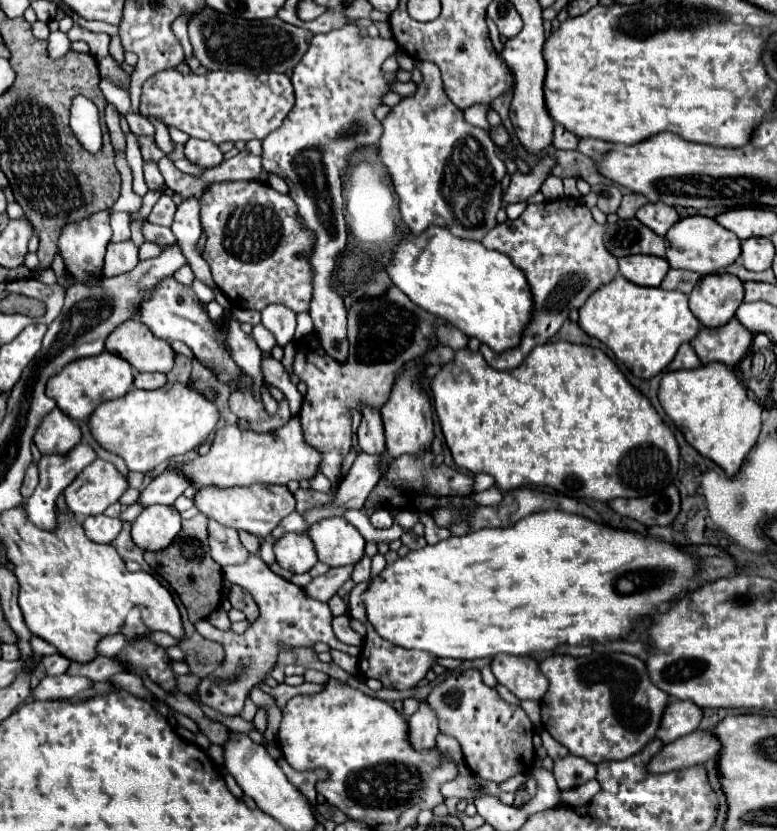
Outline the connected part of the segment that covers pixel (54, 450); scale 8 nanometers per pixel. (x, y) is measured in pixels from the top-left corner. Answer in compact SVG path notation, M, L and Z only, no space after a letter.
M54 408L38 424L34 432L34 442L42 454L66 454L82 438L78 424L74 424L60 408Z

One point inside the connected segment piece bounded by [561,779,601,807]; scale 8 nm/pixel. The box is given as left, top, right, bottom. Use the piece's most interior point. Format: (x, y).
(576, 797)

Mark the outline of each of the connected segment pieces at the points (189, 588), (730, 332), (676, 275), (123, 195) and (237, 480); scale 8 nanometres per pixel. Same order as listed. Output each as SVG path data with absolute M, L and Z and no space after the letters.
M198 514L198 516L190 518L190 520L184 520L182 522L182 530L178 532L178 536L172 540L170 546L166 546L164 550L156 550L156 552L148 550L144 554L144 558L150 564L150 568L160 578L164 578L174 588L174 592L178 592L182 604L188 610L188 618L190 618L192 624L202 620L202 618L206 618L210 612L214 612L220 606L220 598L222 598L222 568L210 556L208 528L206 528L206 516L204 514Z
M732 318L720 328L700 328L696 338L690 342L702 364L722 362L726 366L736 366L752 344L752 334Z
M668 270L668 274L662 280L660 288L664 288L664 290L680 290L684 294L690 294L700 278L702 278L700 274L690 272L690 270Z
M124 152L116 154L116 168L118 168L120 176L122 176L122 192L120 192L120 198L108 210L109 215L118 211L134 212L134 210L138 210L142 206L142 198L132 192L132 170L130 170L130 166L126 162Z
M298 416L276 430L274 434L258 434L258 432L242 432L238 426L226 426L216 432L210 452L206 456L196 456L194 460L176 462L170 460L168 468L178 468L196 488L202 486L250 486L250 484L288 484L290 480L310 478L318 472L320 452L308 446L302 438L302 428Z

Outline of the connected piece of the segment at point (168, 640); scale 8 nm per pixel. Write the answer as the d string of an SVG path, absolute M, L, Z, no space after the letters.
M153 632L148 638L151 642L154 642L155 644L158 644L159 646L162 646L164 648L176 646L179 644L176 639L163 632Z

